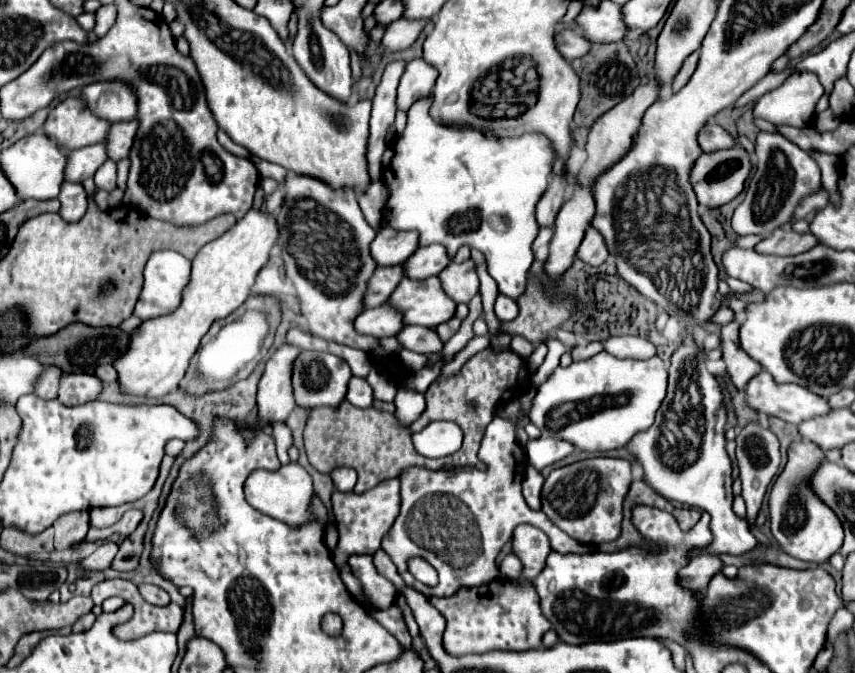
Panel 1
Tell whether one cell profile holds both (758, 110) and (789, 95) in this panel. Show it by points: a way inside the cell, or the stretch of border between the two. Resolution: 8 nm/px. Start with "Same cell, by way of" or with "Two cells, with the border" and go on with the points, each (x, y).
Same cell, by way of (773, 107)

